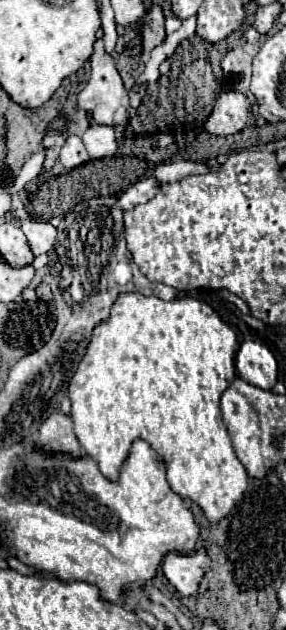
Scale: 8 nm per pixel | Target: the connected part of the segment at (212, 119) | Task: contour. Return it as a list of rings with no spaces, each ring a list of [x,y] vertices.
[[[241,92],[219,94],[213,112],[205,124],[209,134],[235,134],[247,124],[251,100]]]

